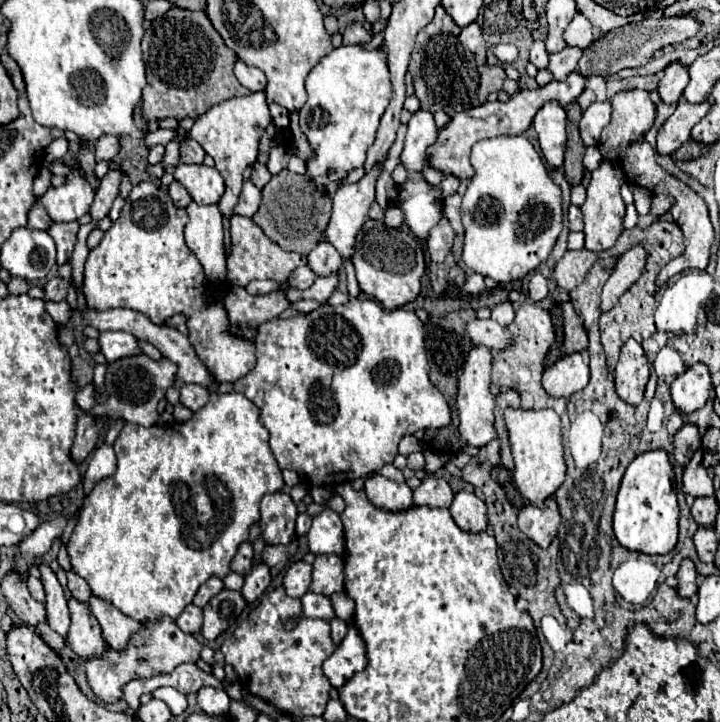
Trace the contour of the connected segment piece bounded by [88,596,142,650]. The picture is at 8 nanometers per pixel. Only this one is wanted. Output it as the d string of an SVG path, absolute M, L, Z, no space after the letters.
M90 596L88 608L96 616L106 644L114 650L124 650L128 646L130 636L142 628L142 624L138 624L138 620L118 612L118 608L114 608L112 604L108 604L96 596Z

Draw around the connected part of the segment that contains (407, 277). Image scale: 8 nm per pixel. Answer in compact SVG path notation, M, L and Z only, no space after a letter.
M366 220L356 236L352 264L356 268L356 278L360 290L378 300L384 308L400 308L412 302L420 292L420 278L426 270L422 244L406 230L390 228L378 220Z

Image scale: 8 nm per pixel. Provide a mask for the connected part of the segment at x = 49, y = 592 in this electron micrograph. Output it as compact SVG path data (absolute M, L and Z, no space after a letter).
M40 562L38 570L40 570L40 580L42 580L44 592L46 592L46 622L50 624L50 628L54 632L58 632L60 636L66 638L68 626L70 626L70 612L68 612L68 604L64 598L62 586L46 562Z

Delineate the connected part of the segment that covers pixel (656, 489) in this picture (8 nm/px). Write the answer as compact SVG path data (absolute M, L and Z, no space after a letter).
M664 450L644 452L630 462L622 476L614 508L614 536L620 546L644 554L668 554L676 546L680 512L672 476L672 464Z

